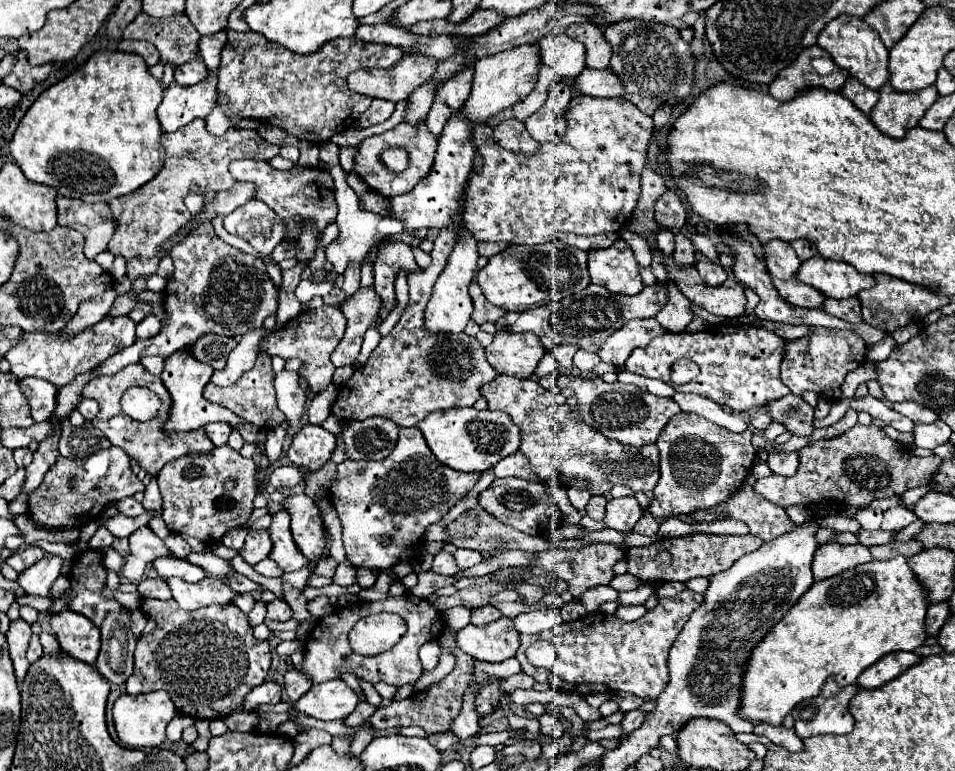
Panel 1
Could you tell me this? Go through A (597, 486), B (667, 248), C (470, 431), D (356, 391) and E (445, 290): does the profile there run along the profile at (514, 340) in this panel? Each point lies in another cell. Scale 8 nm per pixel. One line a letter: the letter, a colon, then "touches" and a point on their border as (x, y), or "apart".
A: touches (515, 376)
B: apart
C: apart
D: touches (488, 361)
E: apart

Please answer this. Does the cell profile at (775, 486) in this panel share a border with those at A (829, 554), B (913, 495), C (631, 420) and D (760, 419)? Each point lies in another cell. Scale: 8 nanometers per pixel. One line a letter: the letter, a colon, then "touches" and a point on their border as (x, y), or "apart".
A: apart
B: touches (915, 487)
C: apart
D: apart

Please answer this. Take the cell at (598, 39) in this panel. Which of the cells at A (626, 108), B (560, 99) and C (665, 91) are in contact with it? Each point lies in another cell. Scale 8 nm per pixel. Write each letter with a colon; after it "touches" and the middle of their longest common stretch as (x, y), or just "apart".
A: apart
B: apart
C: touches (609, 46)

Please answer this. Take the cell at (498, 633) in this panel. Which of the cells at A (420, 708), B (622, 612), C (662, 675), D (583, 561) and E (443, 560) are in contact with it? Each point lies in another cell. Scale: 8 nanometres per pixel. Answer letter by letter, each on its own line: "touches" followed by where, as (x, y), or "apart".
A: touches (469, 655)
B: apart
C: touches (518, 646)
D: apart
E: apart

